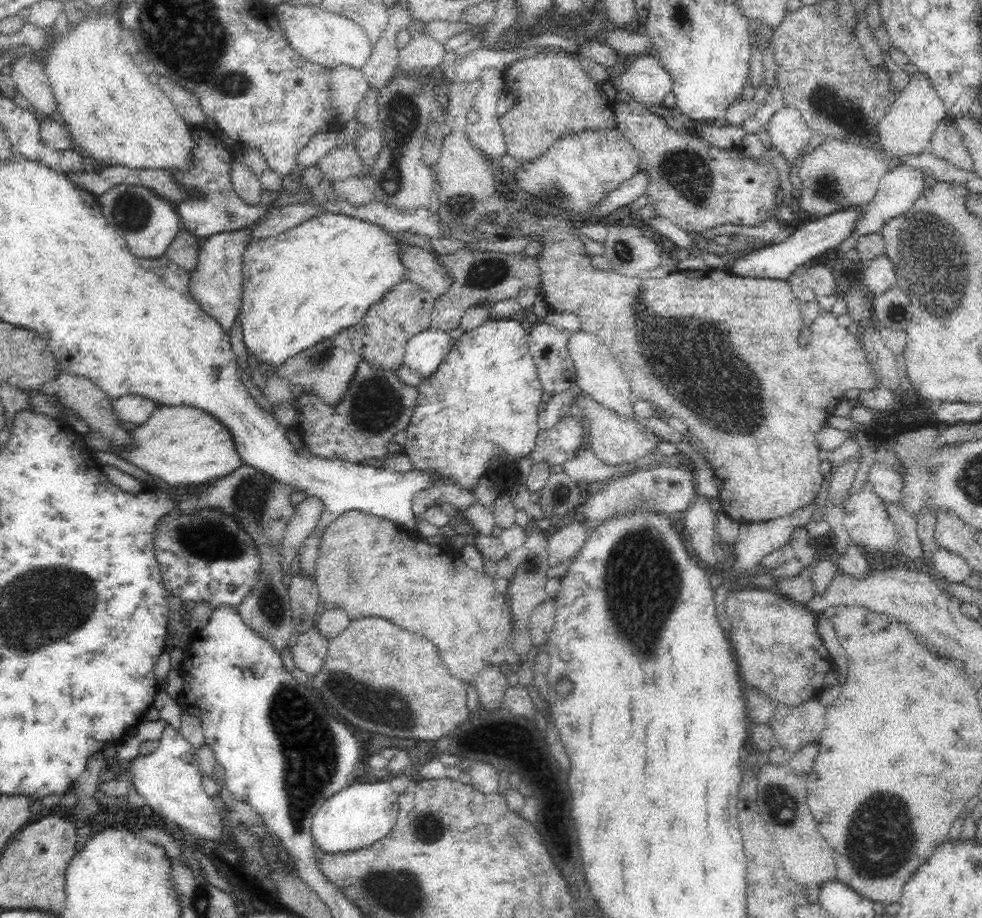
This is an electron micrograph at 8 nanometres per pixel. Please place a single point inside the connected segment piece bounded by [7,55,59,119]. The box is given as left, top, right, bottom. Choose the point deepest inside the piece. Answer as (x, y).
(29, 78)

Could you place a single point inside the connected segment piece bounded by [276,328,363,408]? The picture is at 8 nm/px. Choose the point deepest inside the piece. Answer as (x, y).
(326, 368)

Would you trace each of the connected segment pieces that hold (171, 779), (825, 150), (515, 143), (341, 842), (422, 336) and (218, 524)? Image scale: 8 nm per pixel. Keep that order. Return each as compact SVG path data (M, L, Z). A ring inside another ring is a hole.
M166 725L156 750L149 755L138 755L125 766L133 774L133 787L154 812L185 828L191 837L198 835L216 844L228 843L219 804L204 790L203 774L195 759L195 752L196 749L179 731Z
M830 137L810 154L802 156L798 166L798 177L802 180L803 191L796 196L796 208L806 210L819 218L846 210L849 206L863 206L870 202L877 193L881 178L890 170L884 156L877 153L874 148L866 148Z
M547 47L544 52L532 52L522 56L522 59L512 62L502 71L504 93L514 95L516 103L499 118L500 130L507 154L519 162L534 161L562 134L576 133L590 128L608 130L616 127L614 116L616 102L601 94L599 82L590 78L578 59L571 55L572 53Z
M388 782L352 784L333 794L313 816L310 834L314 850L328 855L356 852L372 846L393 828L399 812L399 796Z
M430 327L428 330L411 336L404 348L403 364L418 372L421 378L428 377L438 368L442 358L452 350L453 342L447 333Z
M205 509L196 516L183 516L177 510L164 515L155 528L154 552L164 578L164 588L189 603L209 602L213 608L239 606L258 581L260 559L250 536L234 519Z

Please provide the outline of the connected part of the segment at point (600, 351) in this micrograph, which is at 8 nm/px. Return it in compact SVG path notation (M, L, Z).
M582 330L571 333L566 342L566 349L568 349L568 355L570 355L572 363L574 363L575 383L582 389L582 393L589 394L604 408L614 410L621 416L625 414L628 418L636 419L638 423L643 424L644 420L635 418L634 412L631 410L635 396L625 378L625 374L622 372L615 356L610 353L610 349L600 342L596 335Z

